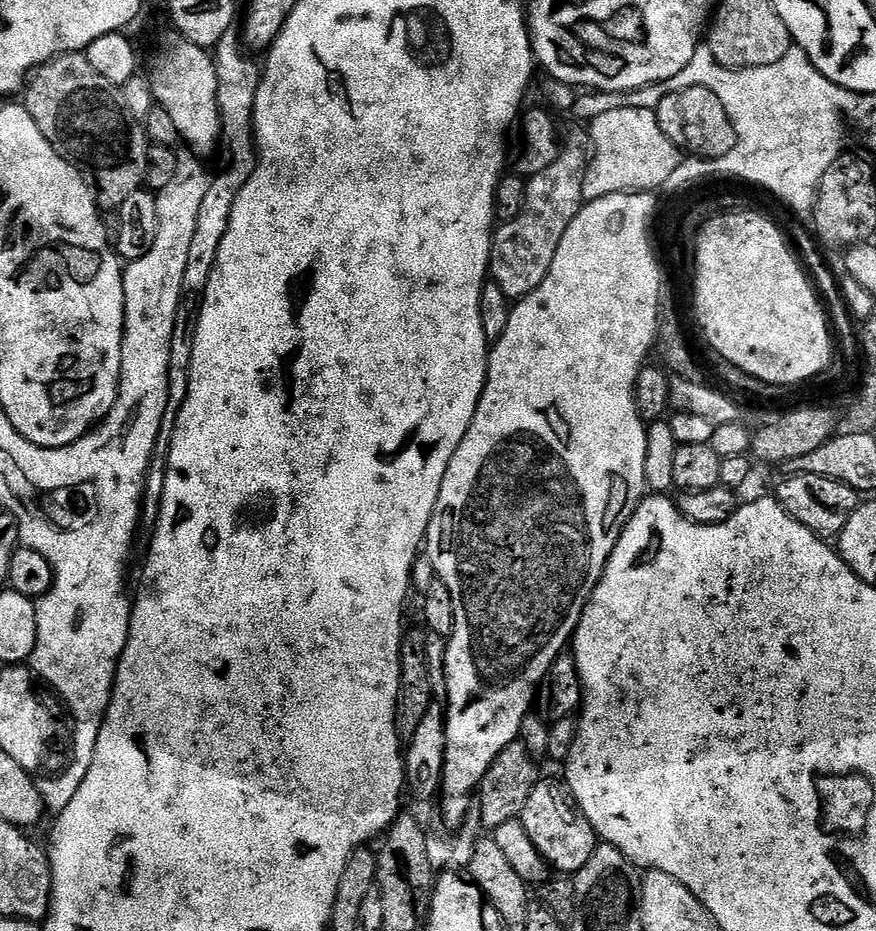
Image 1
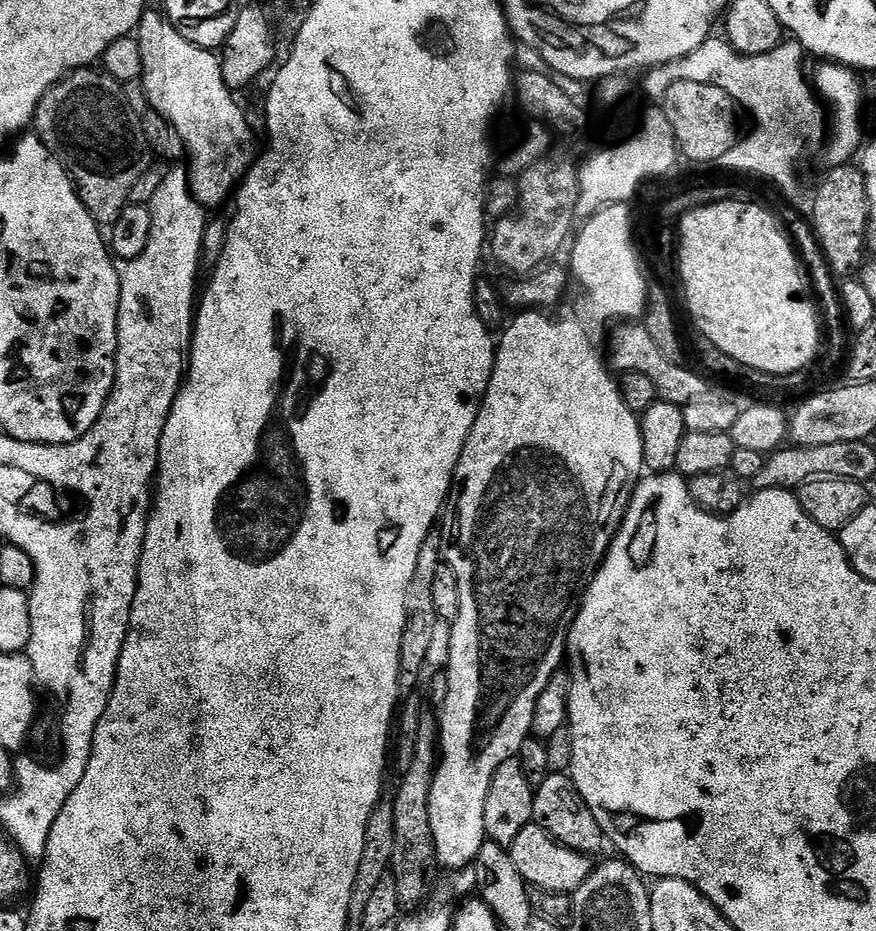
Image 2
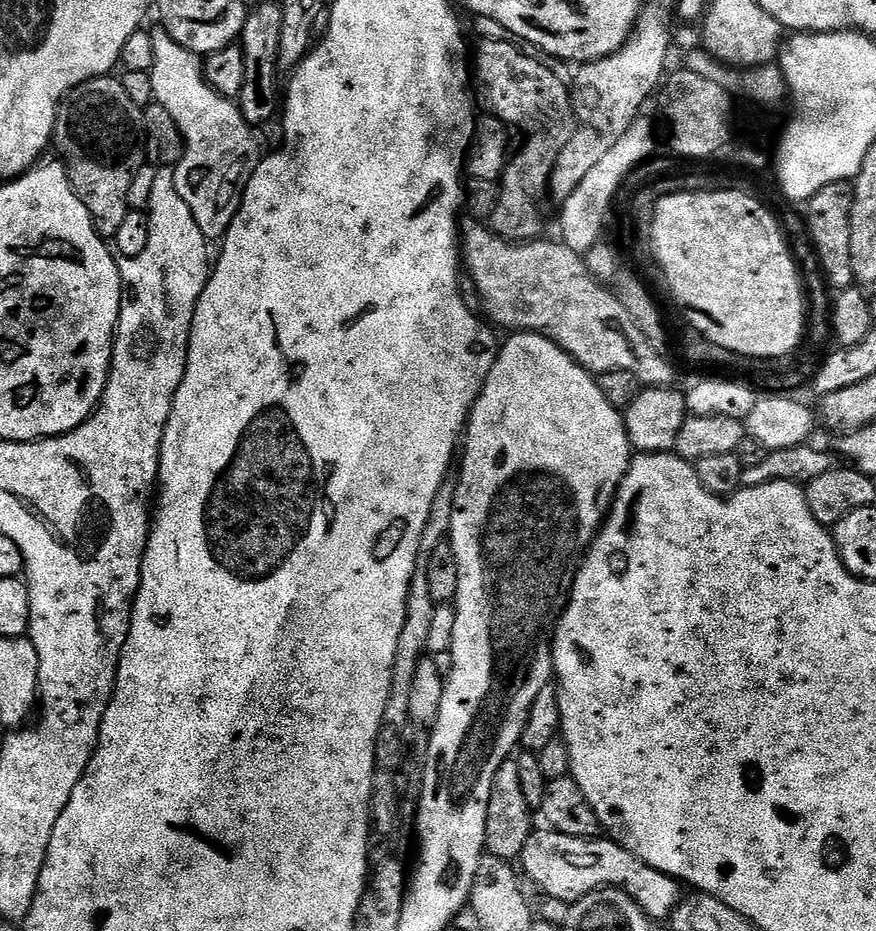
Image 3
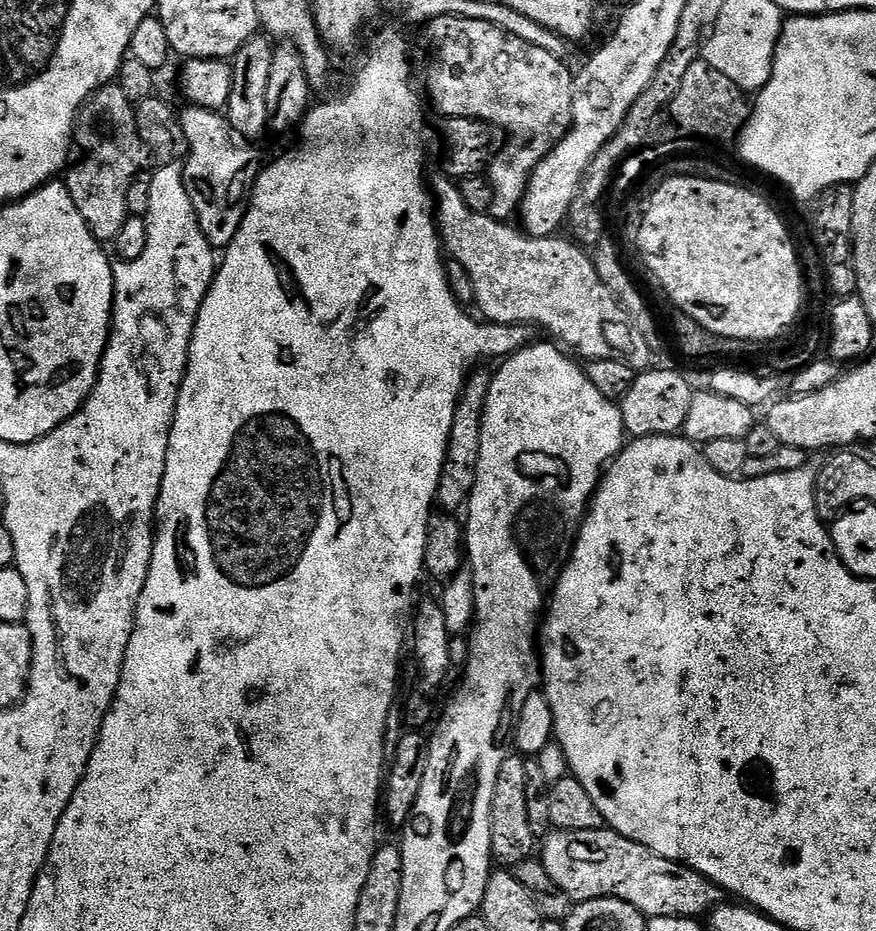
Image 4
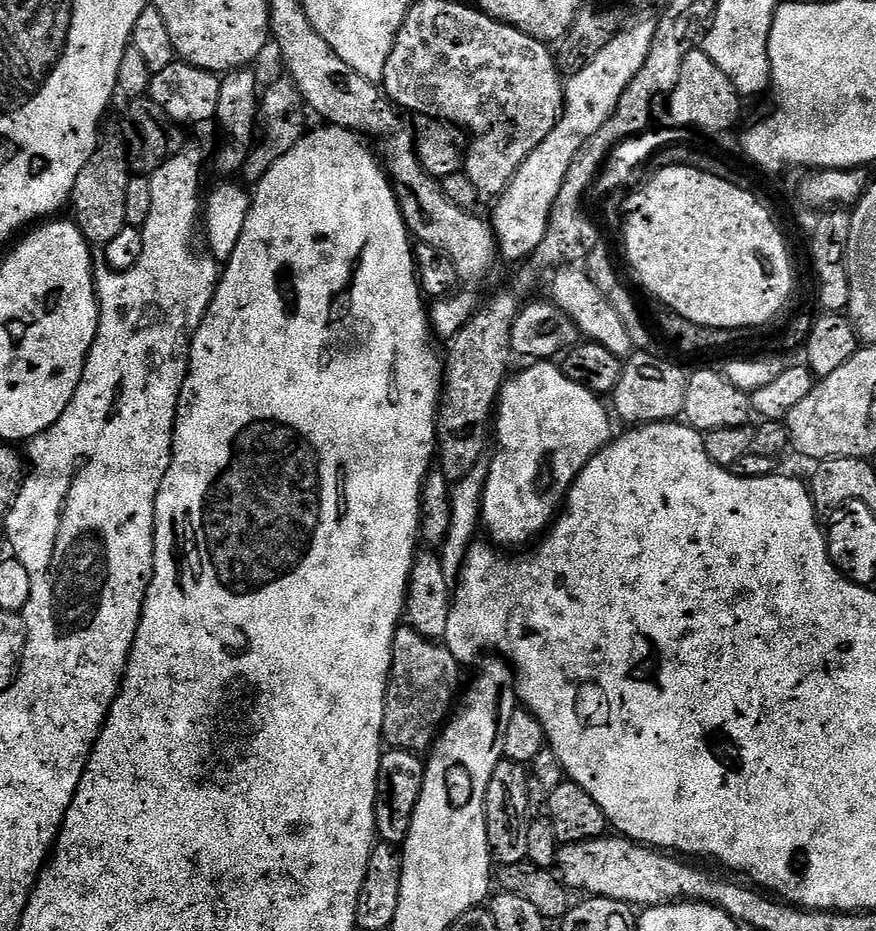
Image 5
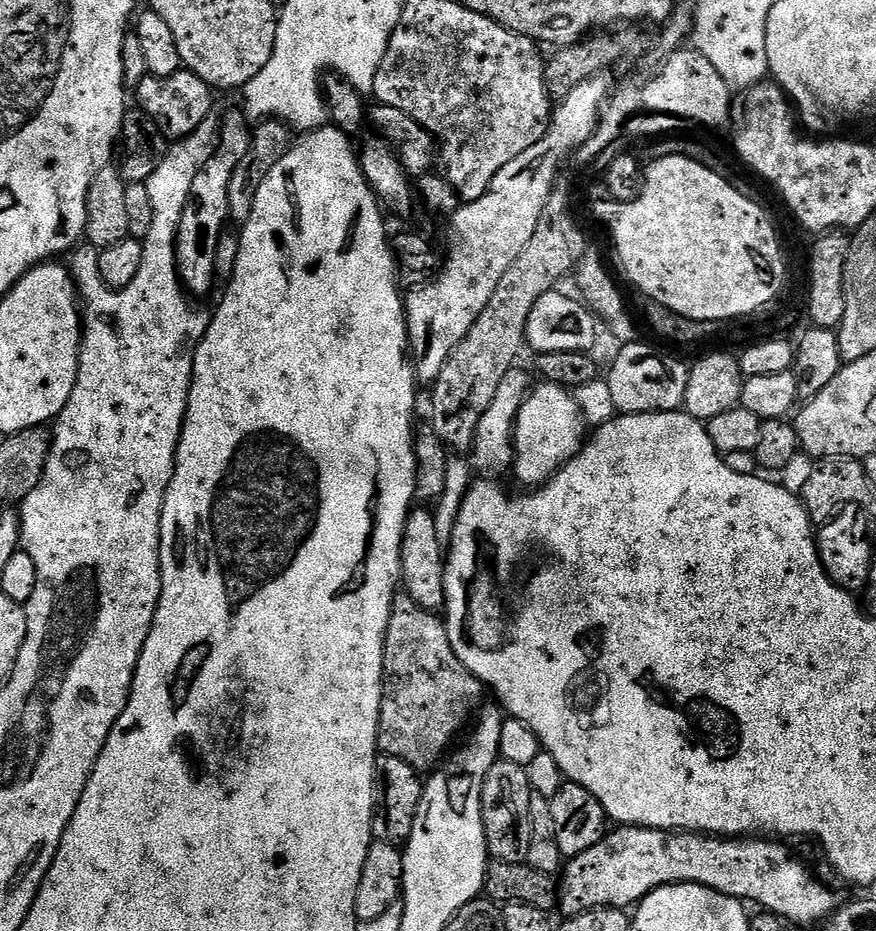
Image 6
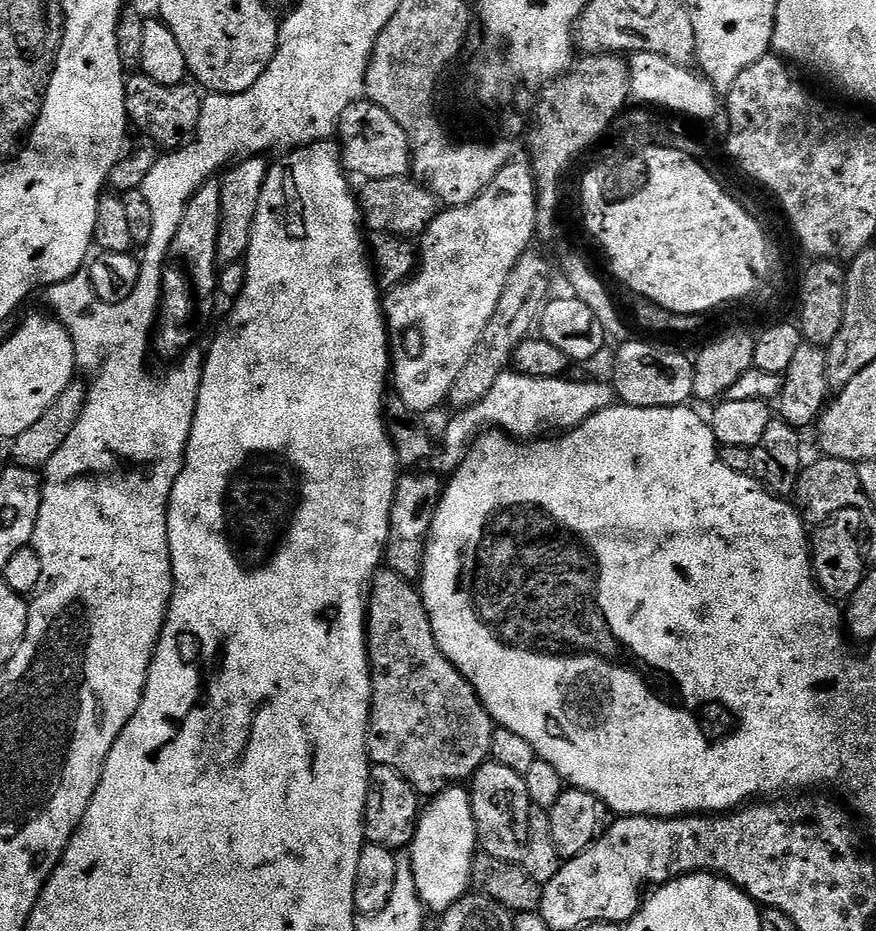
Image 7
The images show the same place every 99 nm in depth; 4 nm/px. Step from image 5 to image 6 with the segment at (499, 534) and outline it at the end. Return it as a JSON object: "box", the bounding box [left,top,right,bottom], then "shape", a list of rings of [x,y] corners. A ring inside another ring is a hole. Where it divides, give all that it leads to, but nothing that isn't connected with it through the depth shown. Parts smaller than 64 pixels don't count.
{"box":[514,382,586,490],"shape":[[[540,382],[537,385],[529,391],[524,405],[518,410],[514,433],[514,473],[517,482],[525,484],[528,490],[548,483],[560,467],[580,453],[586,443],[586,421],[580,414],[575,395],[556,384]]]}

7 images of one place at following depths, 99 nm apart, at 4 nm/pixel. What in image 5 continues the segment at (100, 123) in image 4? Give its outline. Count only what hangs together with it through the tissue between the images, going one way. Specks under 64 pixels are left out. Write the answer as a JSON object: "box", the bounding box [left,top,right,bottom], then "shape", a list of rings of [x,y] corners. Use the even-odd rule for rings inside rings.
{"box":[70,143,130,246],"shape":[[[123,143],[107,144],[97,148],[90,162],[86,162],[82,174],[78,174],[78,182],[74,182],[74,190],[70,197],[70,208],[76,211],[74,223],[80,227],[80,233],[92,246],[109,244],[128,227],[126,222],[126,190],[130,179],[128,153]]]}

